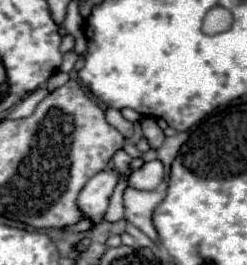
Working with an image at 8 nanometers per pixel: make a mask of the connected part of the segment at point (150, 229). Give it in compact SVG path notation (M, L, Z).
M126 186L126 190L124 190L124 208L126 208L124 218L128 222L132 222L136 228L140 228L156 244L160 244L160 240L158 240L158 232L152 224L152 214L154 214L154 208L162 200L164 200L162 192L142 192L142 190L136 190L130 186Z

